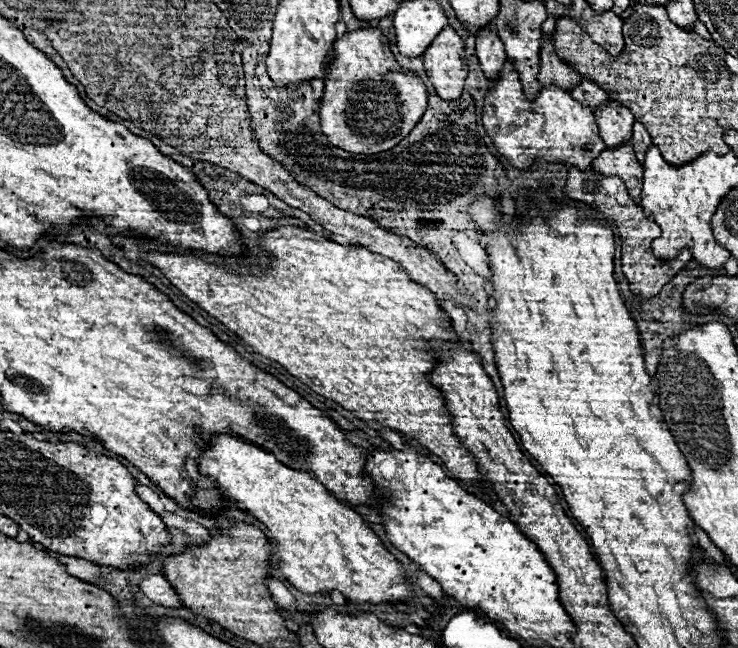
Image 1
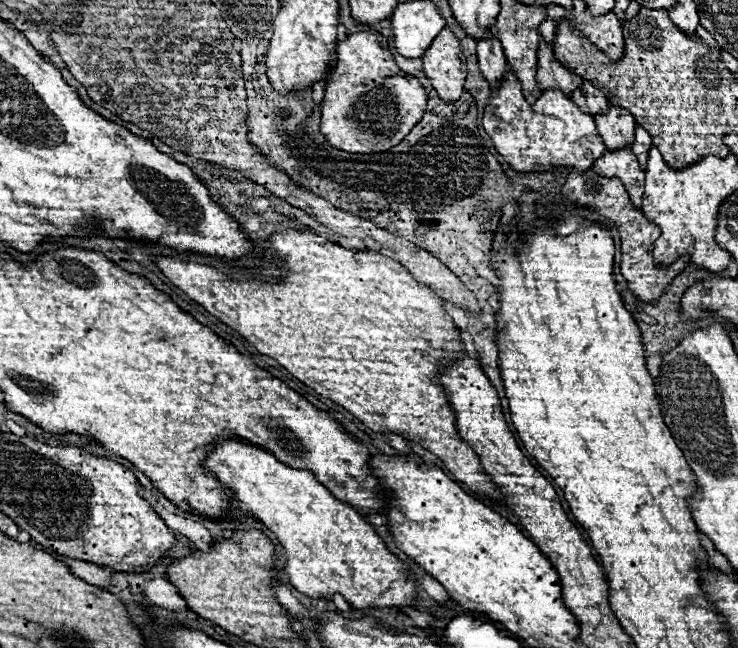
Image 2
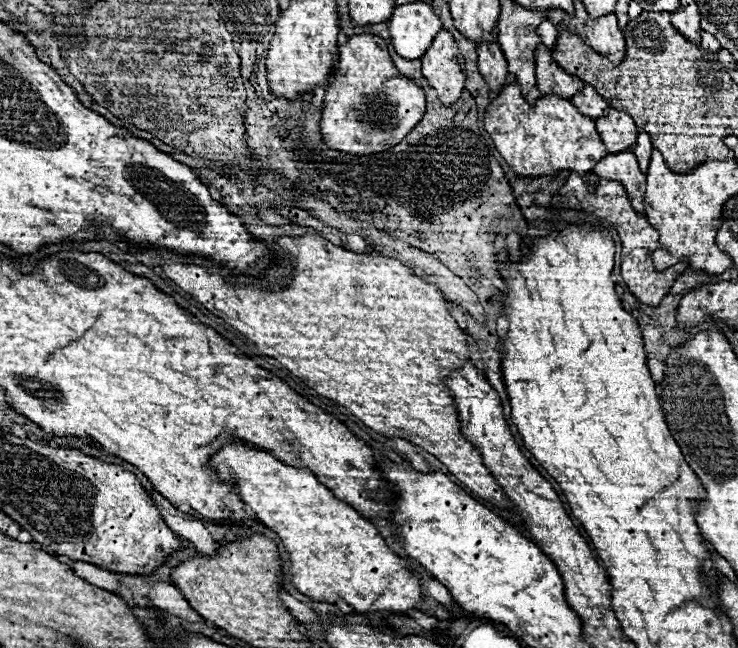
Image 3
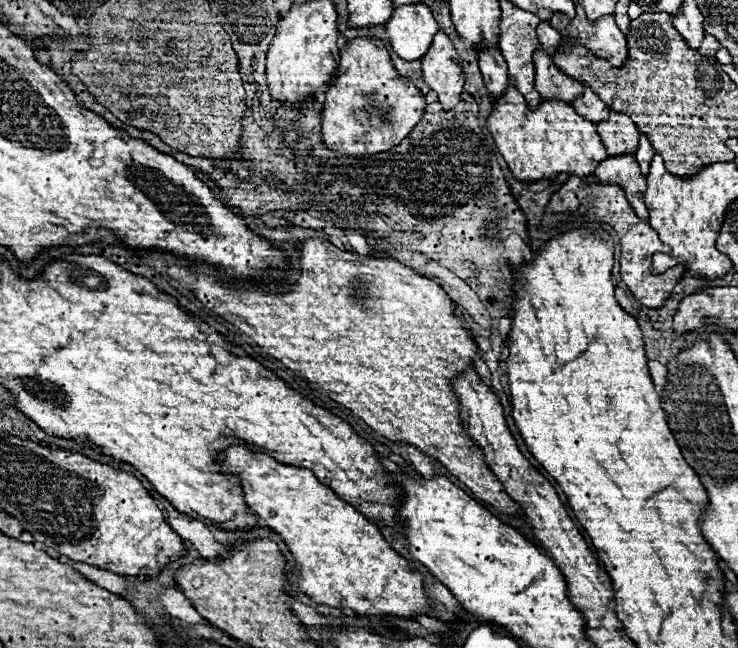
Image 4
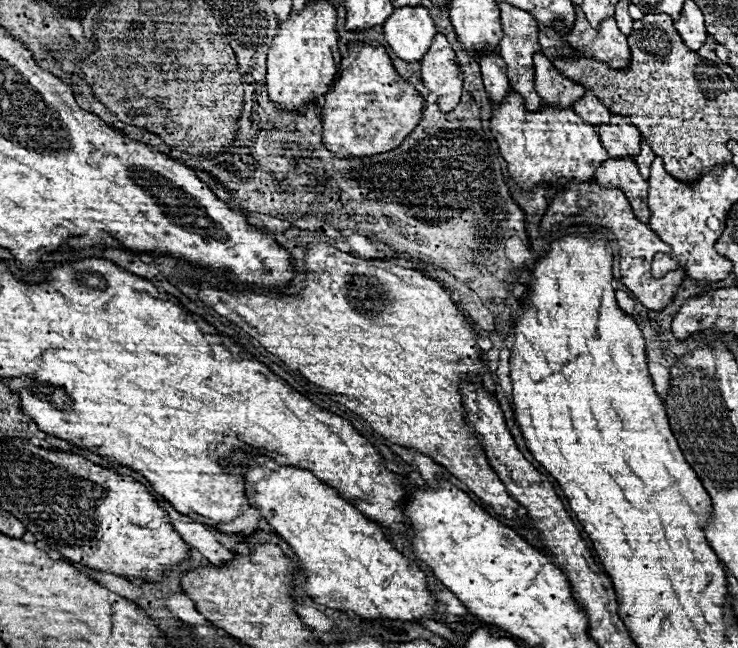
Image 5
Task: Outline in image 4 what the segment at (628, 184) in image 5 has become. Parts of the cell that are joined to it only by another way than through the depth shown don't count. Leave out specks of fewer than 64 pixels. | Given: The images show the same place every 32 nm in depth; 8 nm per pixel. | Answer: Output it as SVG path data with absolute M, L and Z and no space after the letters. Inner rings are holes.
M634 154L608 156L596 166L594 174L600 178L600 182L612 182L612 184L622 186L634 212L638 212L638 216L644 220L648 218L648 210L644 206L646 178L638 170L638 162L634 162Z

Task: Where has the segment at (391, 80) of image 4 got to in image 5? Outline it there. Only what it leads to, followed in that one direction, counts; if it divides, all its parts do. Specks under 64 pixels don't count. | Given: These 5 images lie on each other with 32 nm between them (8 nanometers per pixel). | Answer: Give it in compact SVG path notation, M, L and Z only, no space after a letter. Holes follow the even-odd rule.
M354 42L340 62L338 78L322 106L324 144L338 158L362 158L394 150L422 118L424 98L394 70L382 44Z

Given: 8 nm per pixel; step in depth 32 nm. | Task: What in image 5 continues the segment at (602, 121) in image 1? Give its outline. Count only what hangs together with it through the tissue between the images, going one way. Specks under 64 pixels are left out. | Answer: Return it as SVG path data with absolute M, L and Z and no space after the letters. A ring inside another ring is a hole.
M612 114L608 124L600 124L598 136L602 140L602 146L608 150L610 158L634 158L640 150L640 132L634 124L630 124L628 118L620 114Z

